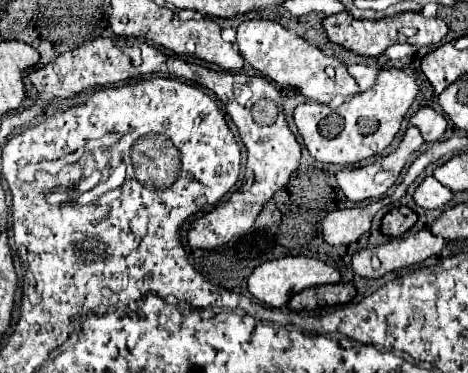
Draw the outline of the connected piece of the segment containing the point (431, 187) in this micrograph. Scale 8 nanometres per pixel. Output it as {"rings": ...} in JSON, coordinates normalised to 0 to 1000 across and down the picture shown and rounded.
{"rings":[[[927,472],[906,477],[885,515],[885,542],[906,563],[949,558],[962,536],[966,536],[966,515],[953,499],[944,499]]]}

